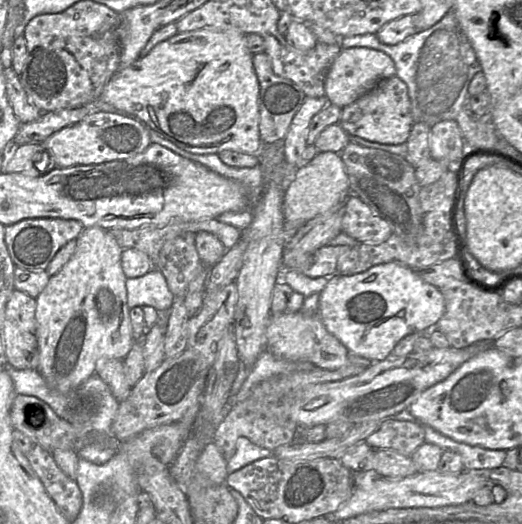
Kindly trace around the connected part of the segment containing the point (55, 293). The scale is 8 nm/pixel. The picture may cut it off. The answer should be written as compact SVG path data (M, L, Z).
M100 227L84 228L76 241L76 250L71 259L58 273L50 277L45 289L36 299L36 370L49 387L61 393L74 392L95 374L96 363L100 358L124 359L134 342L130 308L127 304L127 277L121 266L123 249L109 230Z

